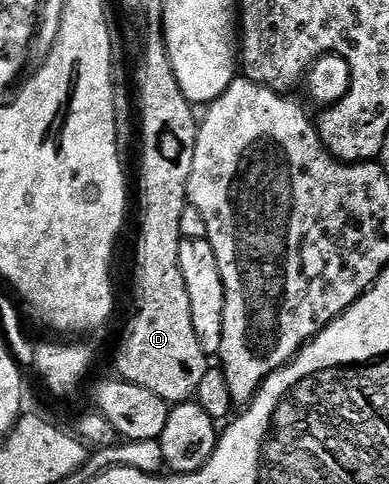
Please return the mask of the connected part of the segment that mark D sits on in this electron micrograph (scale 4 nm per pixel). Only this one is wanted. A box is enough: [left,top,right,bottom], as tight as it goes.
[115,51,209,405]

